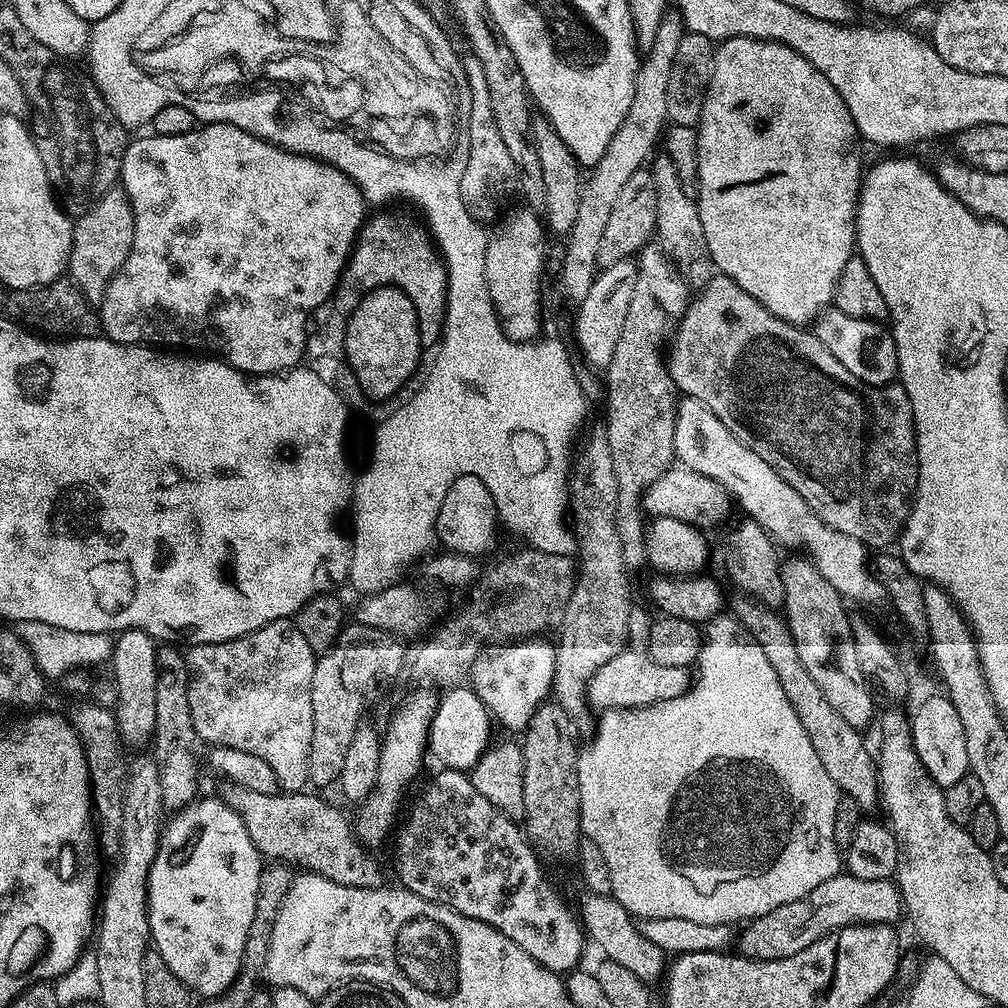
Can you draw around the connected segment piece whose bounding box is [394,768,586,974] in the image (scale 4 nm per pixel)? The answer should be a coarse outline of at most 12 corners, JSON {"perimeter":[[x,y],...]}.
{"perimeter":[[453,768],[395,829],[403,887],[567,974],[586,933]]}

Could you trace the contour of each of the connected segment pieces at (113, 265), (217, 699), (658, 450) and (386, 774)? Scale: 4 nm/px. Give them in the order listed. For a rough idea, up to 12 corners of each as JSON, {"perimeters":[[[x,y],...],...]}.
{"perimeters":[[[123,187],[75,217],[67,275],[90,302],[124,267],[134,210]],[[295,622],[187,649],[208,746],[307,765],[318,656]],[[659,243],[606,369],[624,567],[646,564],[644,491],[674,464],[662,349],[690,301]],[[417,688],[383,733],[375,788],[354,827],[368,846],[395,827],[427,751],[438,698]]]}

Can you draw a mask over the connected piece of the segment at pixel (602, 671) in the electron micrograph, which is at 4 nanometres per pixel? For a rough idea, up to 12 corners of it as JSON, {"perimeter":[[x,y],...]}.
{"perimeter":[[619,652],[588,683],[593,709],[648,708],[690,687],[688,668]]}

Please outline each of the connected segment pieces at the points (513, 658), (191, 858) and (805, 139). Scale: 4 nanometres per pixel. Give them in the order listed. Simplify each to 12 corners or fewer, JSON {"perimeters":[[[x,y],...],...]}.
{"perimeters":[[[556,645],[491,647],[470,669],[489,712],[523,733],[549,699]],[[223,799],[160,829],[155,951],[200,998],[240,975],[260,851]],[[715,45],[715,271],[808,326],[856,248],[860,132],[802,54]]]}

